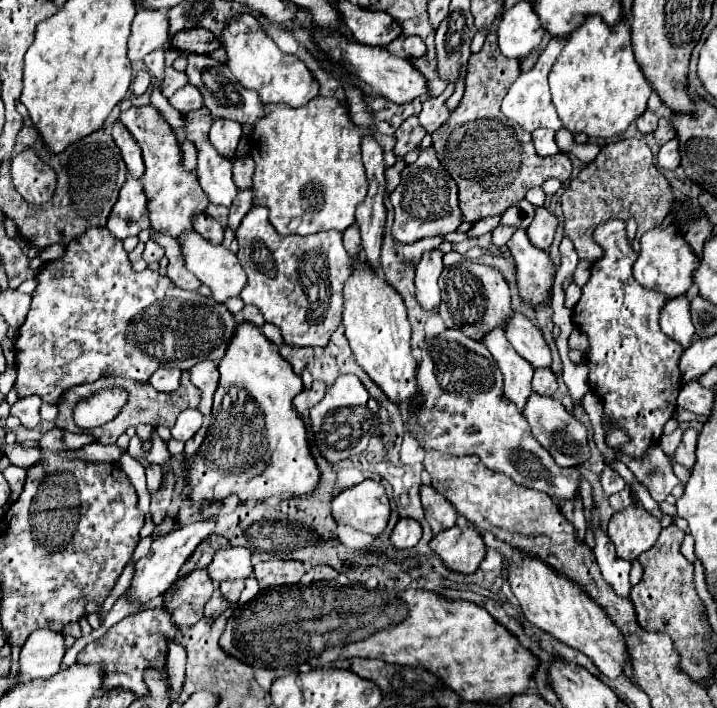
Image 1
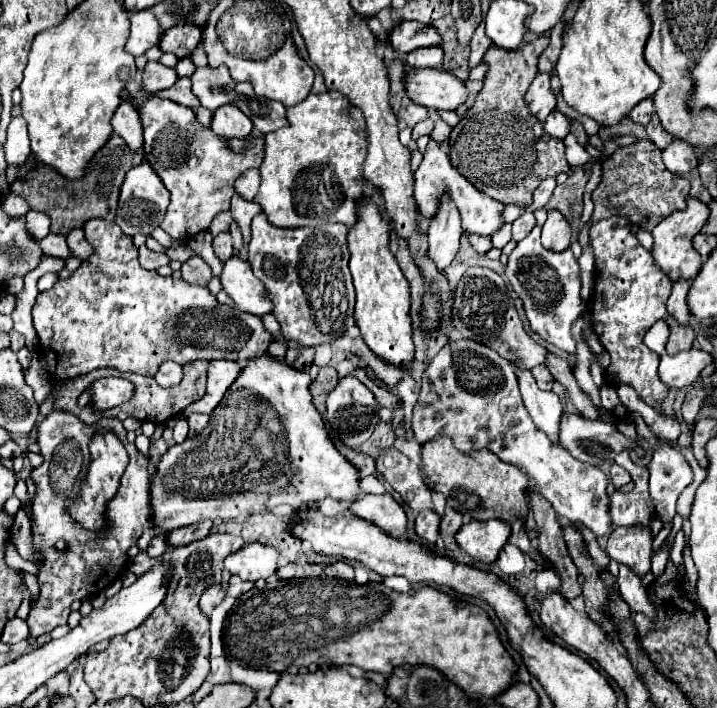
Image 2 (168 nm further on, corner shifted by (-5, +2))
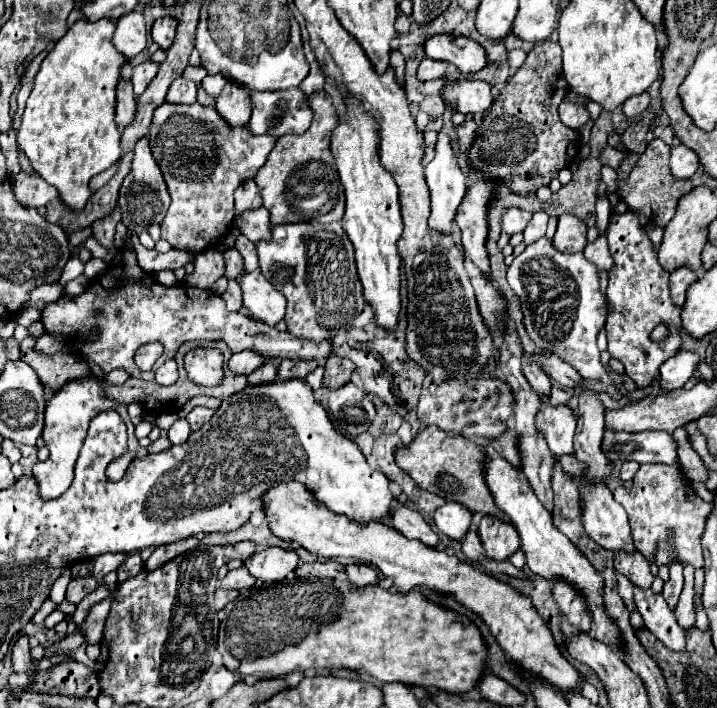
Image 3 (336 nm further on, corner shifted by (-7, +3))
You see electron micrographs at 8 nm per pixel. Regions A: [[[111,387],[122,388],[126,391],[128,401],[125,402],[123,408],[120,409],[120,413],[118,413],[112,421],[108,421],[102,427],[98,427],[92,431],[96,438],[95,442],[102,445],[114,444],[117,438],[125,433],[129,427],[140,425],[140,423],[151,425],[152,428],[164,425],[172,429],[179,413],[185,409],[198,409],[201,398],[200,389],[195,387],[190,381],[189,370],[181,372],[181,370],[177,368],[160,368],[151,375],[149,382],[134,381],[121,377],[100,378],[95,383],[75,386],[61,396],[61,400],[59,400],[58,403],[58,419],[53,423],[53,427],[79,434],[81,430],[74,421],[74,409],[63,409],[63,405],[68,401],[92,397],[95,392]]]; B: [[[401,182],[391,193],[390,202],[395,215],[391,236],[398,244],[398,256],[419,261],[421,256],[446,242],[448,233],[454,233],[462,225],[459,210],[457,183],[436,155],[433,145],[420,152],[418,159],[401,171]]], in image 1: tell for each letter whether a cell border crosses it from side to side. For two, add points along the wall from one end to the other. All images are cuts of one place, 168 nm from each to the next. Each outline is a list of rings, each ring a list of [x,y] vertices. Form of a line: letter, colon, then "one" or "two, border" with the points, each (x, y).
A: two, border (182, 372), (178, 387), (170, 392), (156, 390), (147, 382)
B: two, border (444, 237), (436, 234), (434, 236), (425, 236), (411, 243), (398, 244)

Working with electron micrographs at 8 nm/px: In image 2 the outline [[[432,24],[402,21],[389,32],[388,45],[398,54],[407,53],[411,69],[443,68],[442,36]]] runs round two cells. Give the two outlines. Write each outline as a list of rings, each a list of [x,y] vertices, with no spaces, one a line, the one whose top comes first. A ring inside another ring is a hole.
[[[402,21],[399,26],[389,32],[388,45],[398,54],[410,53],[425,47],[443,46],[442,36],[432,24],[422,22]]]
[[[441,46],[425,47],[408,53],[406,63],[411,69],[443,68],[443,57]]]

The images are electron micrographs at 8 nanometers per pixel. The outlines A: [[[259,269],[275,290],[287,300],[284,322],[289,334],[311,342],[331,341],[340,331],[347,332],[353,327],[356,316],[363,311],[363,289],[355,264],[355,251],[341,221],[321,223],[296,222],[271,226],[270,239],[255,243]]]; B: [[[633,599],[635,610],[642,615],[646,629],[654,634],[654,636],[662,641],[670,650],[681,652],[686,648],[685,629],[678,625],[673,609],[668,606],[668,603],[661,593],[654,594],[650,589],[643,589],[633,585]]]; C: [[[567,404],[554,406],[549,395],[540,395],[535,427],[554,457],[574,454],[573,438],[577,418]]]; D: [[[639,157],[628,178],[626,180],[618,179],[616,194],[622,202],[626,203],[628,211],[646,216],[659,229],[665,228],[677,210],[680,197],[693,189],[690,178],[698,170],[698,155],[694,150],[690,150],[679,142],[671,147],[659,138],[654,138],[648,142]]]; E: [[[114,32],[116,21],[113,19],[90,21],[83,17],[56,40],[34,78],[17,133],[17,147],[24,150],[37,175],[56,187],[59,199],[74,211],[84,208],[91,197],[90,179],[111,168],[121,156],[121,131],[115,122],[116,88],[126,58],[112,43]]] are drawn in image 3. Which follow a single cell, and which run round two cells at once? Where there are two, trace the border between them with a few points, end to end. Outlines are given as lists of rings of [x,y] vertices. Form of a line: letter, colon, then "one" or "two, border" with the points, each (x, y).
A: one
B: one
C: one
D: two, border (671, 147), (668, 159), (670, 172), (678, 178), (689, 179)
E: one

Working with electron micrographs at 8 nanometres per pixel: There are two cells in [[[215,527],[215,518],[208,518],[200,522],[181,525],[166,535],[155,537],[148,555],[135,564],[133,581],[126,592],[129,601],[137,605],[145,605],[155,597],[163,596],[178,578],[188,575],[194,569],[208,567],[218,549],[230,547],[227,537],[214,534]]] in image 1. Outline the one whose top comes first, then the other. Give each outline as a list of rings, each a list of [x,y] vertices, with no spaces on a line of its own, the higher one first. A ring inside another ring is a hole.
[[[208,518],[202,519],[200,522],[181,525],[178,529],[172,530],[166,535],[155,537],[148,555],[139,559],[135,564],[133,581],[126,592],[129,601],[137,605],[145,605],[155,597],[163,596],[165,591],[171,587],[171,584],[178,580],[180,570],[182,570],[187,559],[191,558],[198,545],[207,539],[209,535],[214,534],[215,527],[215,518]]]
[[[219,534],[209,535],[207,539],[198,545],[197,549],[195,549],[191,555],[191,558],[187,559],[186,563],[184,563],[178,578],[188,575],[189,572],[194,571],[194,569],[204,569],[208,567],[217,550],[227,547],[230,547],[230,542],[228,542],[227,537]]]

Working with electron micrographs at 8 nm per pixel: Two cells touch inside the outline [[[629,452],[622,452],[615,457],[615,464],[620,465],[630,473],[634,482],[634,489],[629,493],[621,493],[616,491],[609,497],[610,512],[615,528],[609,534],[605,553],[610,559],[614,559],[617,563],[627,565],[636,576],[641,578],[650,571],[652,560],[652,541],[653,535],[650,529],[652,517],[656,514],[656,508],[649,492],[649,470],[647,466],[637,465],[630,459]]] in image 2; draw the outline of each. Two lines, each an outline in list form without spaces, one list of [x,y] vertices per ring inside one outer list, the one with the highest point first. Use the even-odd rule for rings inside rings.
[[[622,452],[615,457],[615,464],[630,473],[634,489],[629,493],[616,491],[609,497],[610,512],[615,527],[650,528],[656,508],[649,492],[649,470],[647,466],[637,465],[630,459],[629,452]]]
[[[615,527],[609,534],[605,553],[617,563],[627,565],[641,578],[650,571],[652,532],[645,527]]]

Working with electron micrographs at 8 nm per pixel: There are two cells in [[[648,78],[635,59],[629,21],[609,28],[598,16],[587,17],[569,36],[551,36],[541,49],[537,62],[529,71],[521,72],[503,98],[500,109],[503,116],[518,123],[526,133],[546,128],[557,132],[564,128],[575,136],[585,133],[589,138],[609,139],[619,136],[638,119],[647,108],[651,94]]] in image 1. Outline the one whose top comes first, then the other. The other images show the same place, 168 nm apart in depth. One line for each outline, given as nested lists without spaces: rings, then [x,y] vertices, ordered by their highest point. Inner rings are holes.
[[[598,16],[587,17],[581,27],[569,34],[557,63],[549,72],[548,85],[553,106],[564,129],[569,130],[573,136],[576,133],[585,133],[588,138],[604,140],[619,136],[643,115],[652,88],[649,87],[648,78],[645,78],[643,69],[635,59],[629,21],[622,22],[615,28],[609,28],[605,20]]]
[[[551,36],[546,46],[541,49],[537,62],[529,71],[521,72],[519,78],[514,81],[511,88],[507,90],[507,94],[503,98],[500,109],[503,116],[518,123],[526,133],[533,133],[535,129],[546,128],[557,132],[563,128],[562,122],[557,116],[557,112],[552,103],[550,87],[548,85],[548,75],[563,47],[565,47],[568,36]]]

